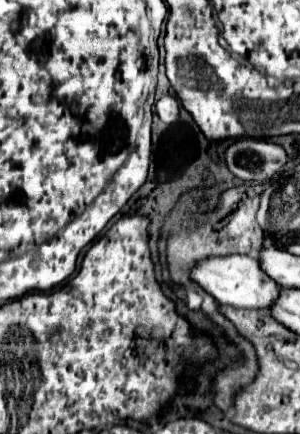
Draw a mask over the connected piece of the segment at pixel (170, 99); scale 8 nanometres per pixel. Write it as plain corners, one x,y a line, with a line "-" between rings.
162,96
158,102
156,102
156,112
160,116
160,120
164,124
174,124
178,120
178,112
180,112
180,106
178,106
178,100
174,96

